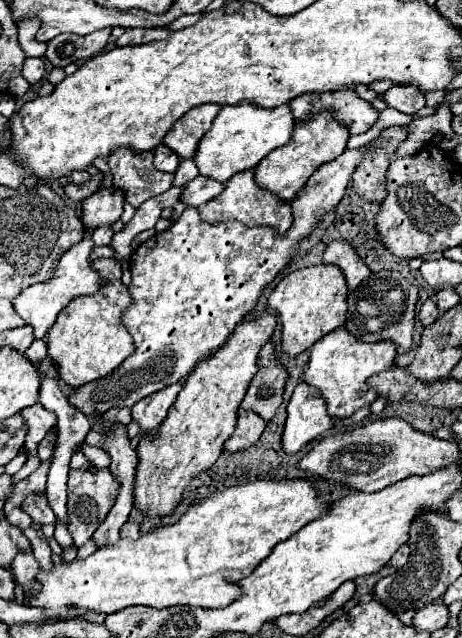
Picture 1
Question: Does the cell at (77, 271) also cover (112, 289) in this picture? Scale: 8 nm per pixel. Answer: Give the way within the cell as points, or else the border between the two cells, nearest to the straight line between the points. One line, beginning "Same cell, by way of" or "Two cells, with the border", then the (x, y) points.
Two cells, with the border (45, 338), (46, 333), (57, 319), (58, 313), (72, 299), (84, 295), (93, 295), (105, 283), (105, 279), (93, 268), (92, 263)

